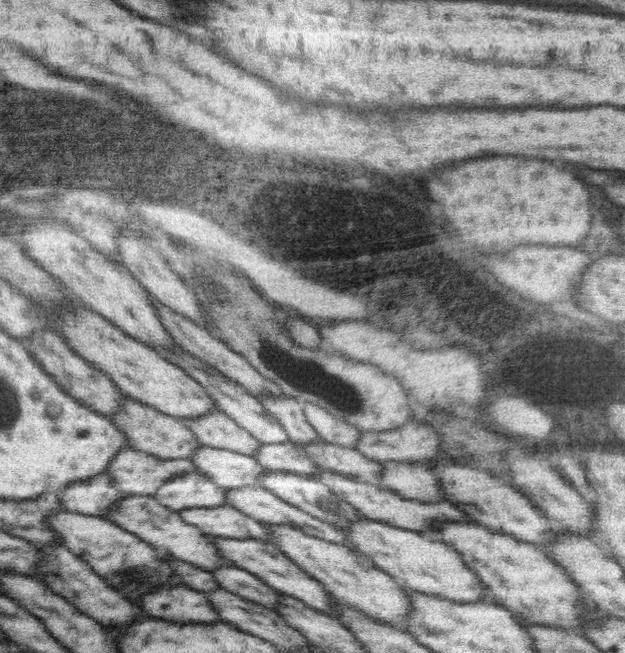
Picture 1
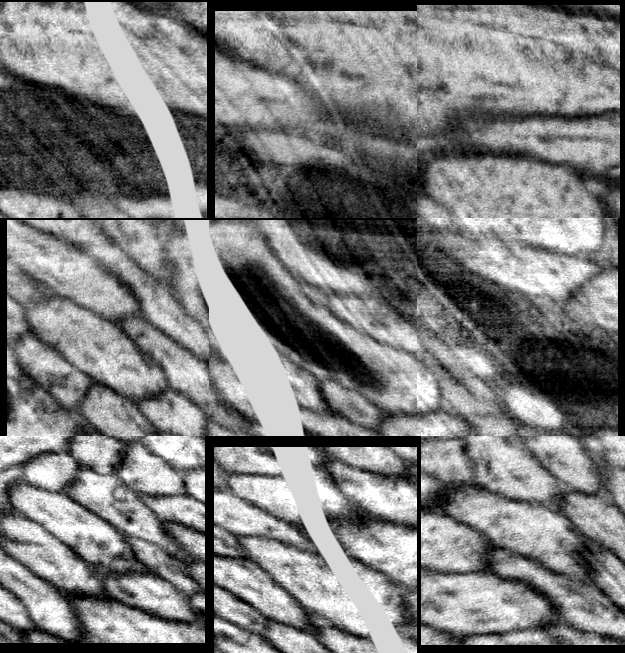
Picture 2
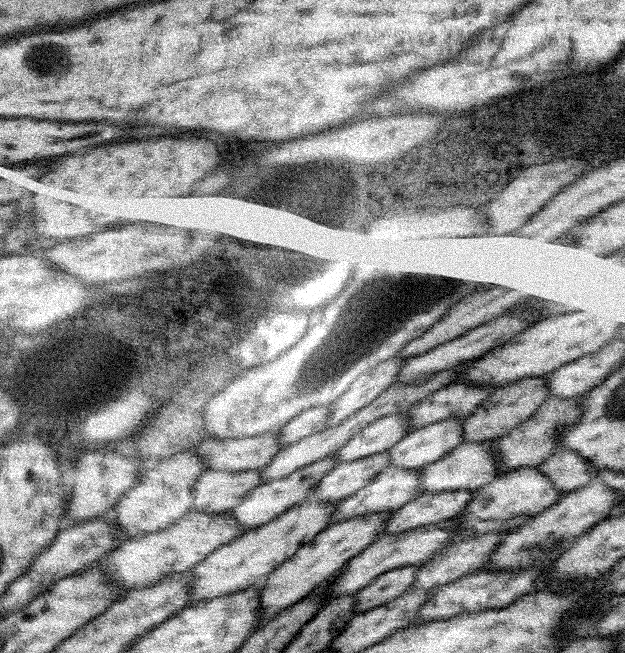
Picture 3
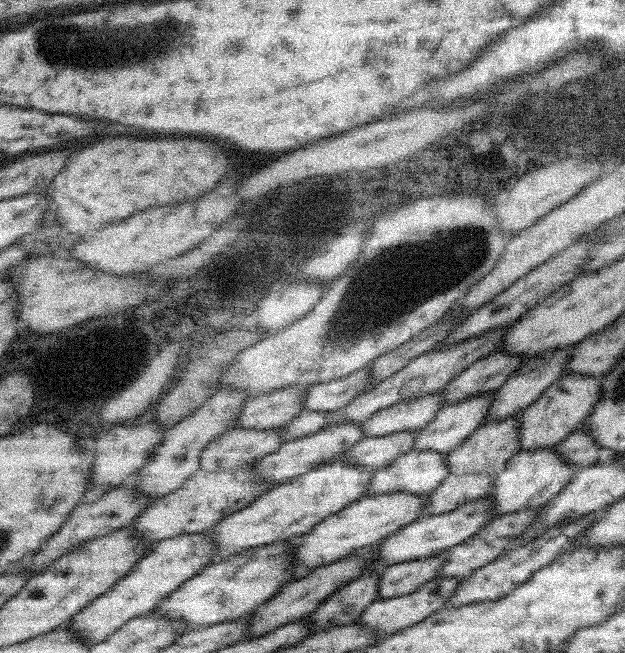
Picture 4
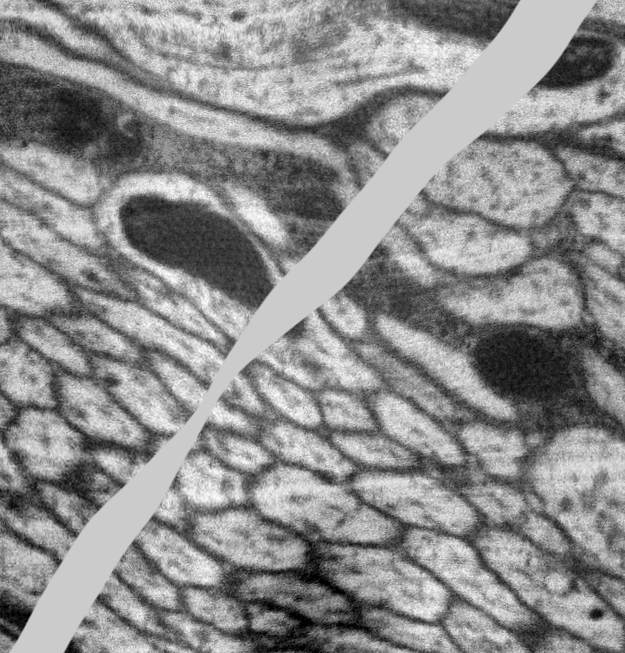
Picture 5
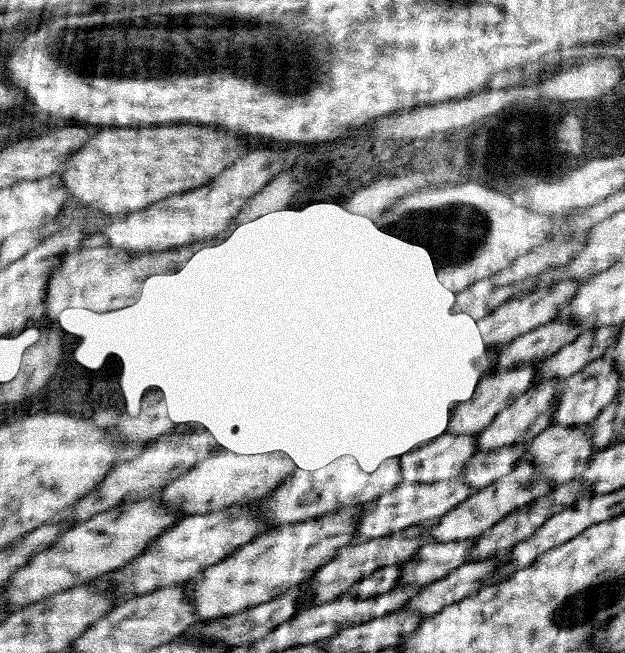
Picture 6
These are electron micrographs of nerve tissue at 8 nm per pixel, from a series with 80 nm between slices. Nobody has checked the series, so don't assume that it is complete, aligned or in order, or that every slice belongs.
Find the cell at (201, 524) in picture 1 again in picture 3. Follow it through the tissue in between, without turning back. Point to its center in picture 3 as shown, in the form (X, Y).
(429, 508)

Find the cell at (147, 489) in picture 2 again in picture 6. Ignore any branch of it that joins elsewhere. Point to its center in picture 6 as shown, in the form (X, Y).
(529, 415)

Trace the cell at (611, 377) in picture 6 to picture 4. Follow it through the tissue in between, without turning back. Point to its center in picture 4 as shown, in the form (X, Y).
(564, 406)

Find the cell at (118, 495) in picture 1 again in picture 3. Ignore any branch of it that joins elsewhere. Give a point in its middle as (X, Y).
(566, 472)

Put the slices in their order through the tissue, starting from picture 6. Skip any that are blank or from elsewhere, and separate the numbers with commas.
6, 5, 4, 3, 2, 1

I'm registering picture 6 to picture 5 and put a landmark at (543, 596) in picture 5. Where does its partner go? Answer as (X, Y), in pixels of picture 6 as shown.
(67, 575)

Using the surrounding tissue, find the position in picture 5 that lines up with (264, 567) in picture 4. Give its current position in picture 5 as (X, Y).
(376, 573)

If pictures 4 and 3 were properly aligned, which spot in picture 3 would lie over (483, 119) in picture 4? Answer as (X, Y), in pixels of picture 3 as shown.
(485, 112)

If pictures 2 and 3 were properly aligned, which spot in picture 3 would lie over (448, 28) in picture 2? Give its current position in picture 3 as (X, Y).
(191, 34)

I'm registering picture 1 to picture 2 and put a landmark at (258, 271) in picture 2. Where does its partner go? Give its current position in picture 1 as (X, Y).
(248, 309)

